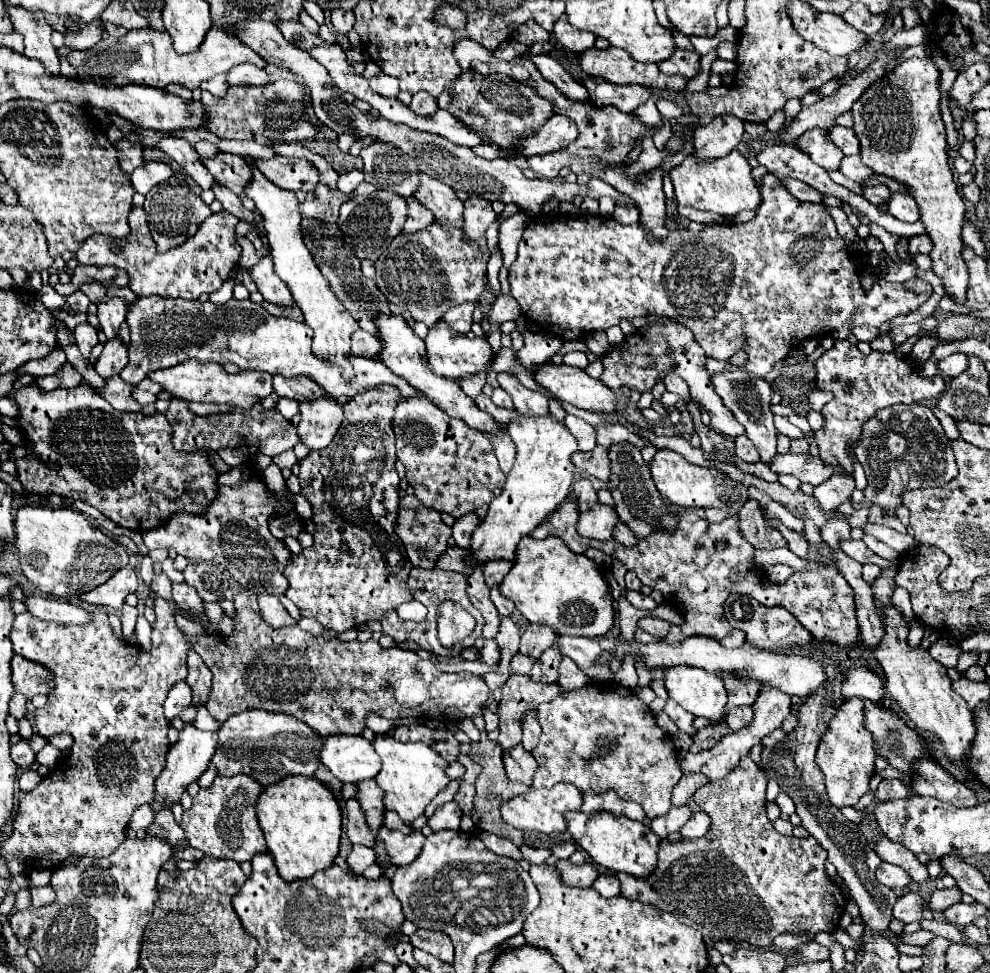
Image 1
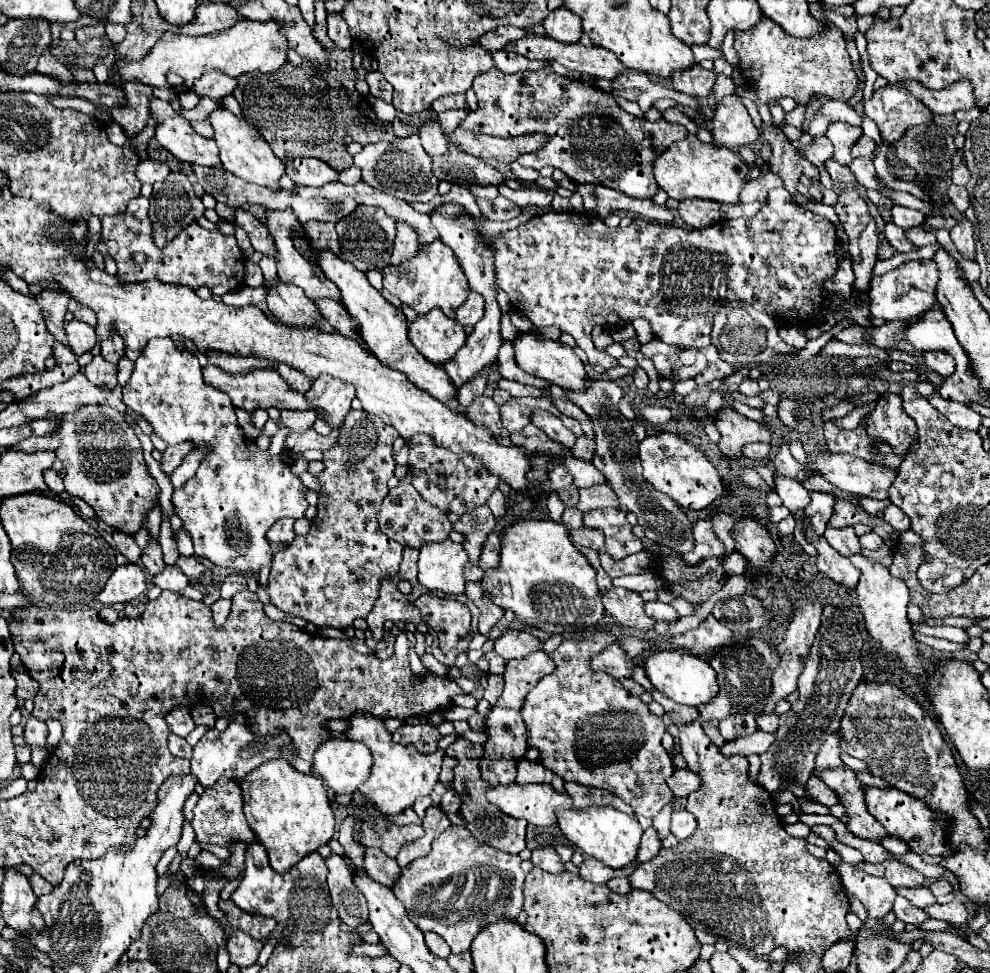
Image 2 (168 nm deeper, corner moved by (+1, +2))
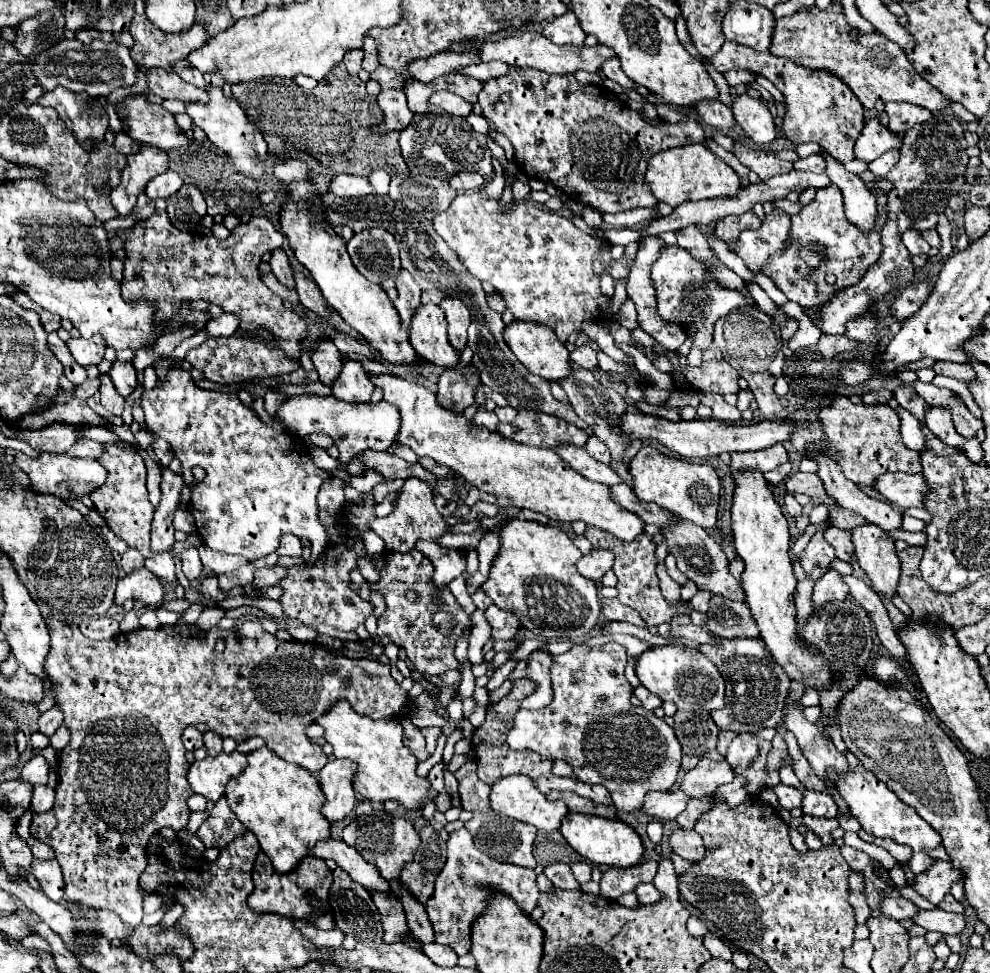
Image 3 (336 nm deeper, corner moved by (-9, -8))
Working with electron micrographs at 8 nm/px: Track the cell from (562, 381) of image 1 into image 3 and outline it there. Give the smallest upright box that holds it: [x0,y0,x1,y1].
[504,322,572,382]

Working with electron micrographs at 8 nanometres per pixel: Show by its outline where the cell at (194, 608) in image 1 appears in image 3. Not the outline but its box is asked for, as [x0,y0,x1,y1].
[146,552,180,588]

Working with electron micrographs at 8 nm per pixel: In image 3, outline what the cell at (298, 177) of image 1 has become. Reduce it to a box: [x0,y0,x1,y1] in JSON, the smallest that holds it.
[330,174,374,198]

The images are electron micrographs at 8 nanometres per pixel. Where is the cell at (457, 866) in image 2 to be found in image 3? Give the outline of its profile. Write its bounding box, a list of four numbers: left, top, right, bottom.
[426,828,540,956]

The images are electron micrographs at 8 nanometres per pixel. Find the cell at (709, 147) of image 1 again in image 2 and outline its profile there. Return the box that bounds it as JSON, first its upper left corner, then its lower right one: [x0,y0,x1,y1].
[712,94,758,146]

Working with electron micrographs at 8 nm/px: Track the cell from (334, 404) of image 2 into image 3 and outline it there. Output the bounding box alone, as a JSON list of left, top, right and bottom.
[332,360,374,404]

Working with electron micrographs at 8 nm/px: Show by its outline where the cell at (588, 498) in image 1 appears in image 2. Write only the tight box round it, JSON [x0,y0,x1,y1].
[562,506,582,530]

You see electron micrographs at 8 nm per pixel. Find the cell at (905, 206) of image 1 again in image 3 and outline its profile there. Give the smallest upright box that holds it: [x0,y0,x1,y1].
[902,228,930,256]

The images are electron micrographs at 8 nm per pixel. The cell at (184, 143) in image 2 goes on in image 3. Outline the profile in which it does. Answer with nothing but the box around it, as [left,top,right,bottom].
[118,96,194,150]

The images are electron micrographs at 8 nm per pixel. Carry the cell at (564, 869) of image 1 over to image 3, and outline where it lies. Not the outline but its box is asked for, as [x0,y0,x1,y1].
[600,860,658,900]

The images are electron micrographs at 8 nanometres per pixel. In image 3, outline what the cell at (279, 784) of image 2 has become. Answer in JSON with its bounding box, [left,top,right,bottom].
[226,746,330,874]

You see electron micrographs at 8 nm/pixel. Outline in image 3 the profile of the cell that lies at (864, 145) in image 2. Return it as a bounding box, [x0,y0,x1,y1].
[868,150,898,178]

